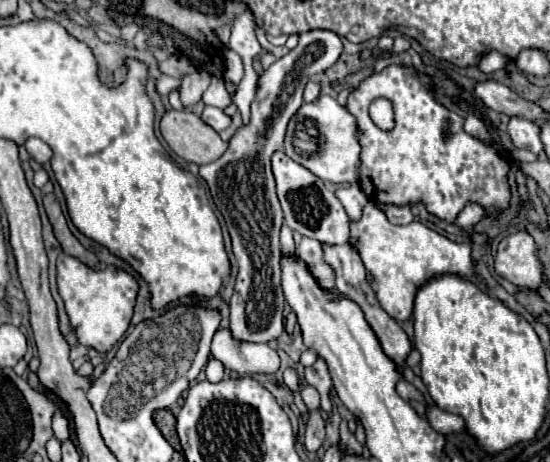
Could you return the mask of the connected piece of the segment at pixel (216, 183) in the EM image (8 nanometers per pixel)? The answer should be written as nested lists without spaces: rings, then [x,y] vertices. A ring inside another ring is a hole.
[[[314,29],[298,35],[298,45],[258,79],[258,95],[252,103],[250,125],[240,127],[224,155],[210,165],[200,165],[212,199],[220,209],[238,261],[236,287],[230,301],[230,333],[236,341],[270,343],[284,333],[284,295],[280,287],[280,225],[284,221],[270,169],[270,153],[284,141],[290,117],[302,105],[302,91],[310,75],[330,69],[344,51],[342,39],[328,29]]]

